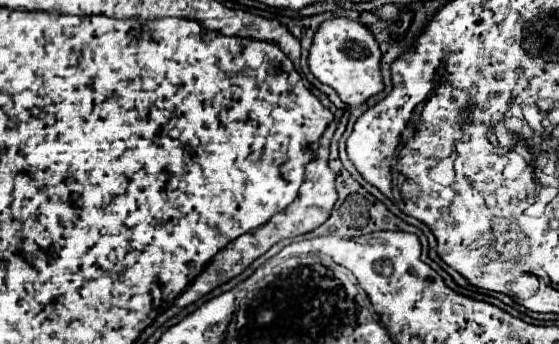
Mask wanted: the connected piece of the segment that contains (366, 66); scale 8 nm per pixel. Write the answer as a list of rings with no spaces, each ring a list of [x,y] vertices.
[[[345,18],[323,22],[317,28],[313,46],[309,50],[309,68],[319,82],[331,86],[349,106],[361,106],[371,96],[383,90],[379,46],[373,34],[359,22],[351,22]]]

